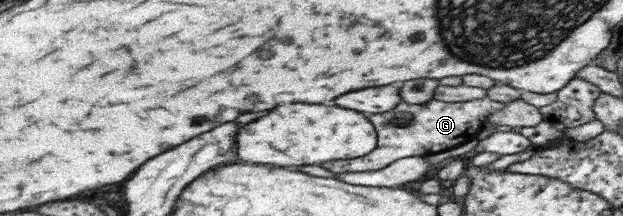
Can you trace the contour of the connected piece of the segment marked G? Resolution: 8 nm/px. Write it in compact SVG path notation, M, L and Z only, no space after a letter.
M490 97L474 99L474 101L462 101L450 103L436 99L422 106L406 104L396 105L392 111L381 114L372 114L368 119L374 123L376 133L380 137L380 147L372 151L372 155L366 155L364 159L350 159L350 161L332 161L322 163L324 169L330 169L334 173L346 173L346 171L378 171L392 165L395 161L416 156L426 156L432 153L446 151L462 143L468 143L476 136L489 117L502 110L505 104L497 102Z

